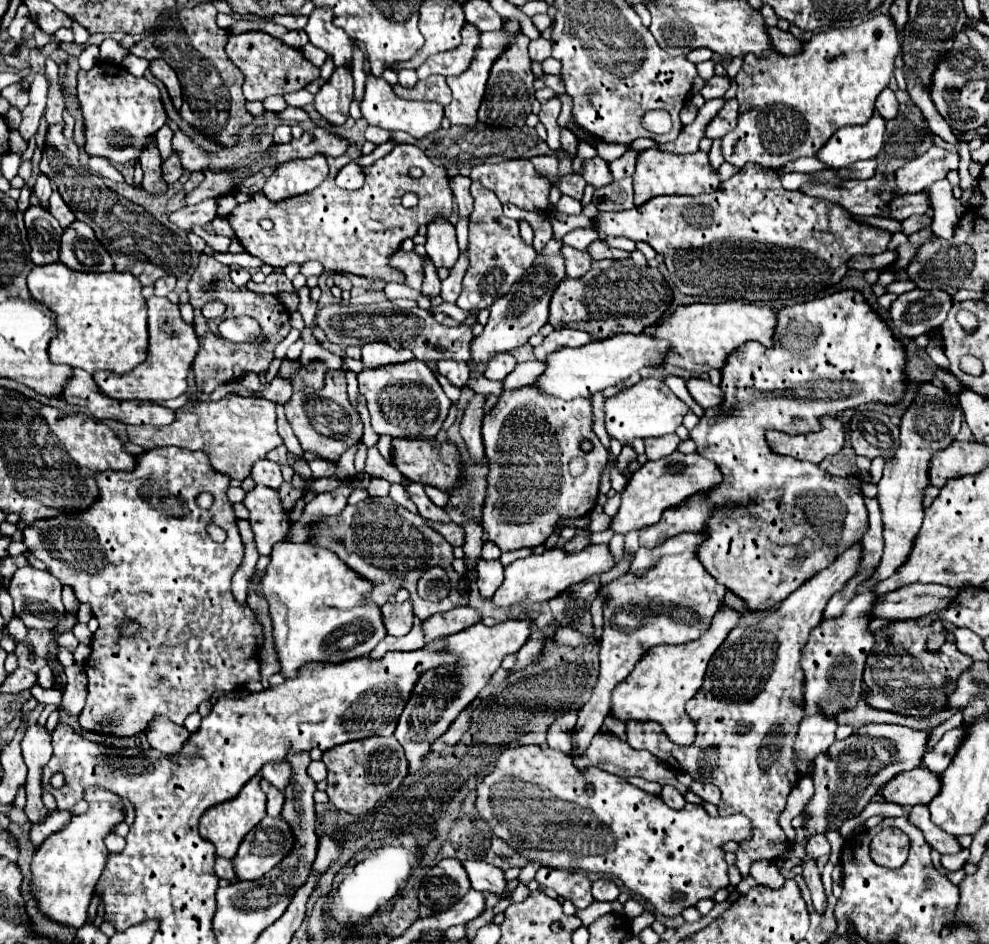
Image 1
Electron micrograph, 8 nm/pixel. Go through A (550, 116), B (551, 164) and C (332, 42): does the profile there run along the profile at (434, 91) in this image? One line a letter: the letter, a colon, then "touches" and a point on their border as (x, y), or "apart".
A: apart
B: apart
C: apart

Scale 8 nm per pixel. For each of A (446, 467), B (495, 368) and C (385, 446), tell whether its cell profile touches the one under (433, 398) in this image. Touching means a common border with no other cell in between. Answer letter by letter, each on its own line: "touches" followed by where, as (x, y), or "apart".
A: touches (417, 437)
B: apart
C: touches (388, 435)

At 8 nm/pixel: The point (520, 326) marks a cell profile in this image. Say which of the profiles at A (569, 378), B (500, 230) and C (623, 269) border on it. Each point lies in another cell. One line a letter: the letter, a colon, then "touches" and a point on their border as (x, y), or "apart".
A: apart
B: touches (527, 269)
C: touches (551, 297)

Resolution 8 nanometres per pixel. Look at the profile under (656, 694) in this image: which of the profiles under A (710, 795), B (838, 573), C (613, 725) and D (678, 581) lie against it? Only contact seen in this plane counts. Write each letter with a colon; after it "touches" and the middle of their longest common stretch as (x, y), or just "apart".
A: apart
B: touches (685, 704)
C: touches (616, 718)
D: touches (657, 645)

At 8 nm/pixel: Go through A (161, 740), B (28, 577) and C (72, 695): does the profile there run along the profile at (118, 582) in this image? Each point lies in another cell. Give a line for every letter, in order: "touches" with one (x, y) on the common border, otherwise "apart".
A: touches (166, 719)
B: touches (56, 577)
C: touches (87, 689)

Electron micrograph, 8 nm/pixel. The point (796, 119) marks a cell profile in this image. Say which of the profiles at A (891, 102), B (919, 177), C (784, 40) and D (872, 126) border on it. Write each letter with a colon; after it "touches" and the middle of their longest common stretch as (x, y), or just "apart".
A: touches (877, 97)
B: apart
C: touches (790, 54)
D: touches (841, 127)

